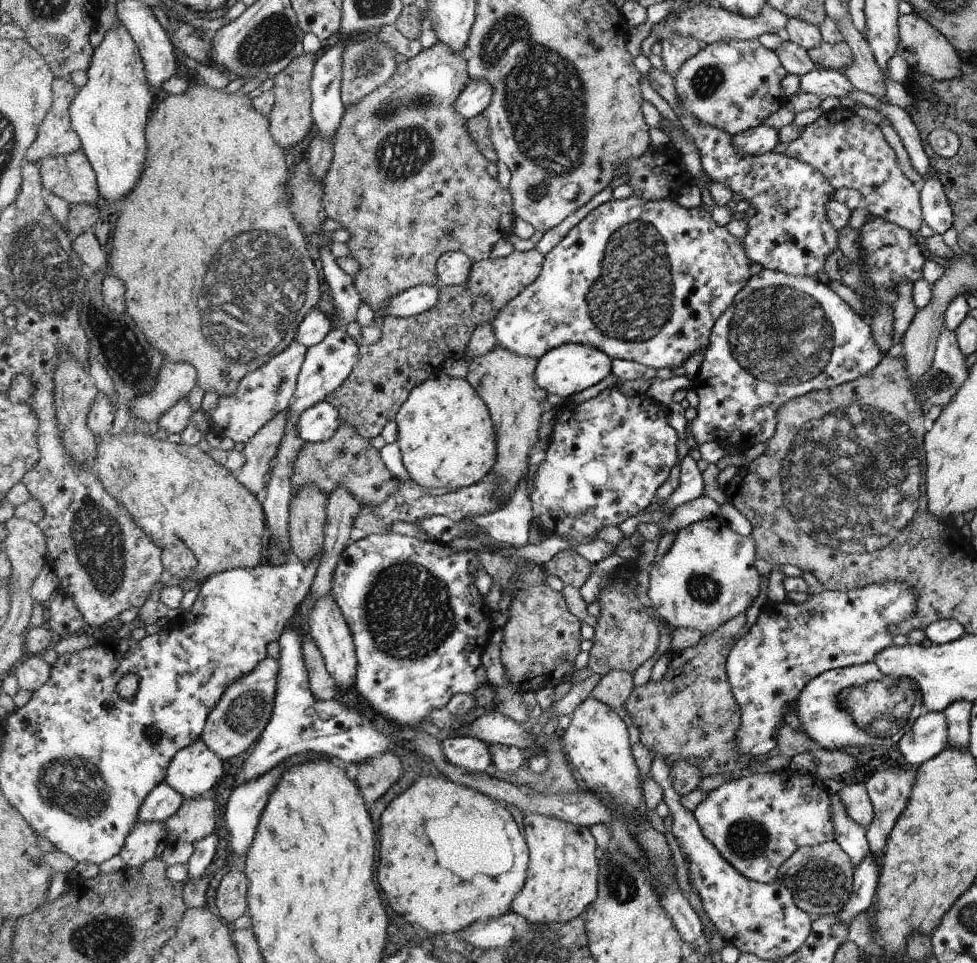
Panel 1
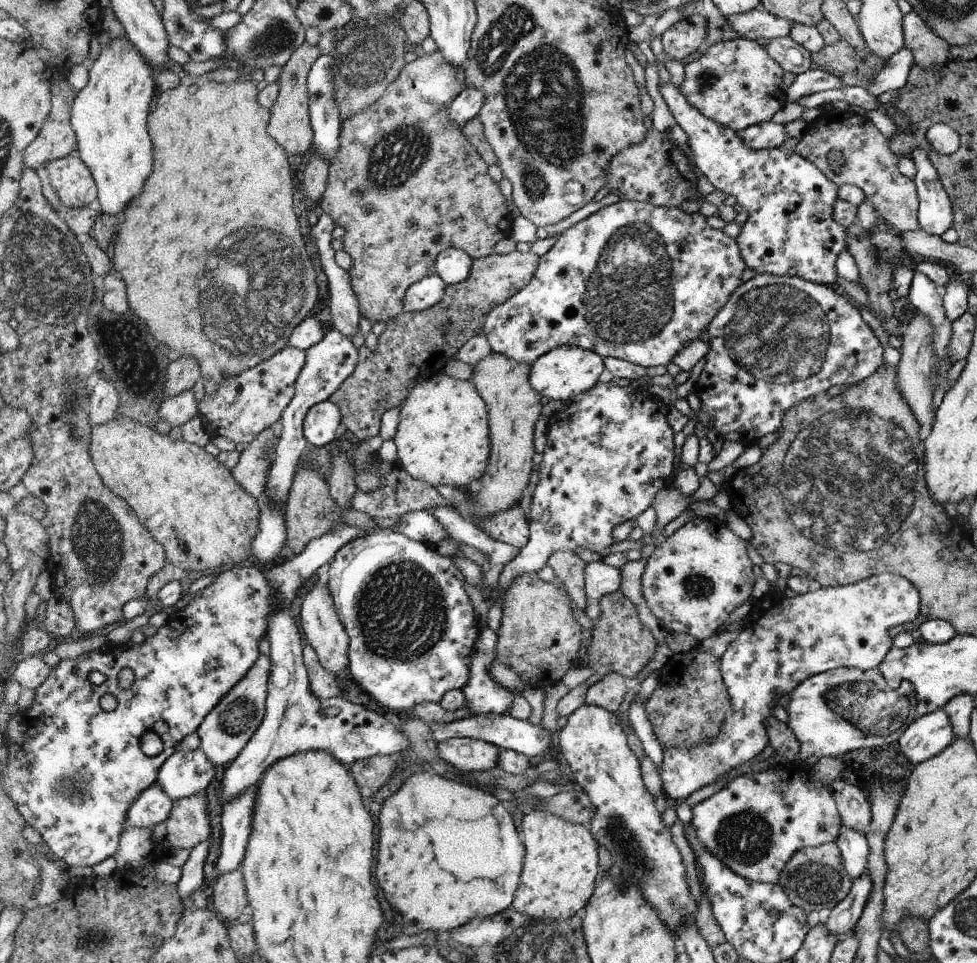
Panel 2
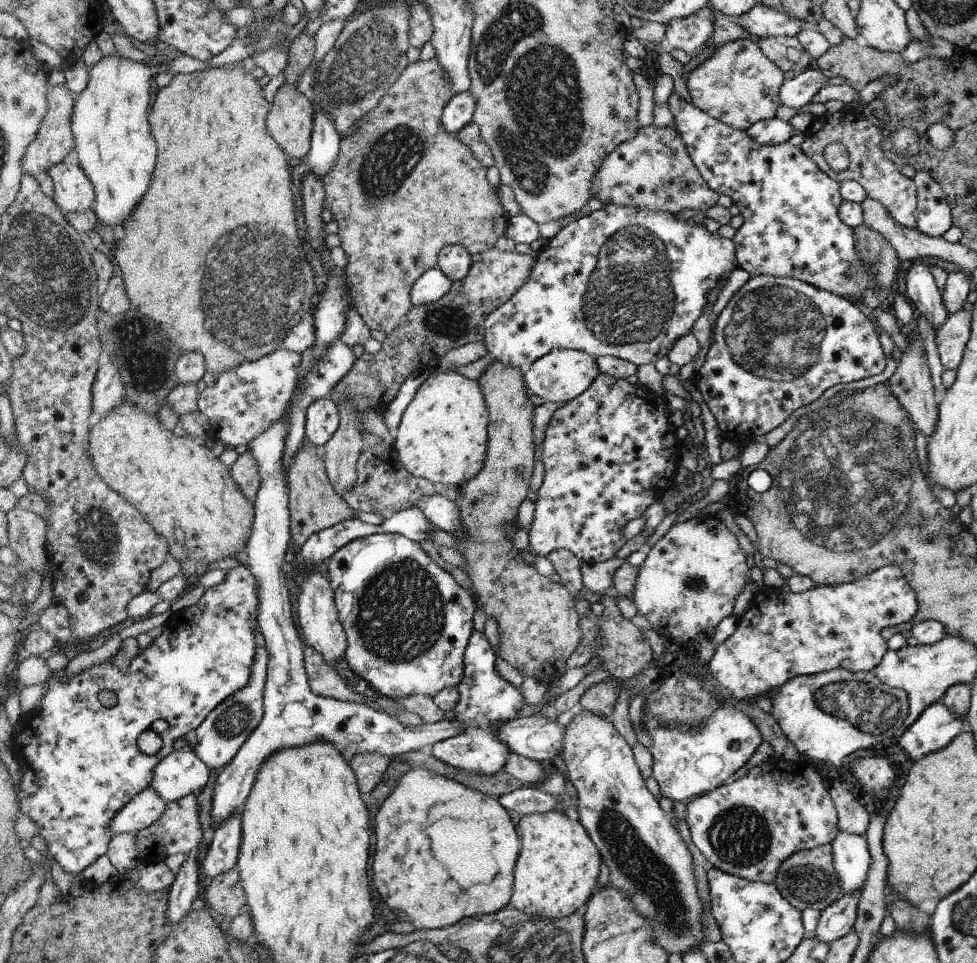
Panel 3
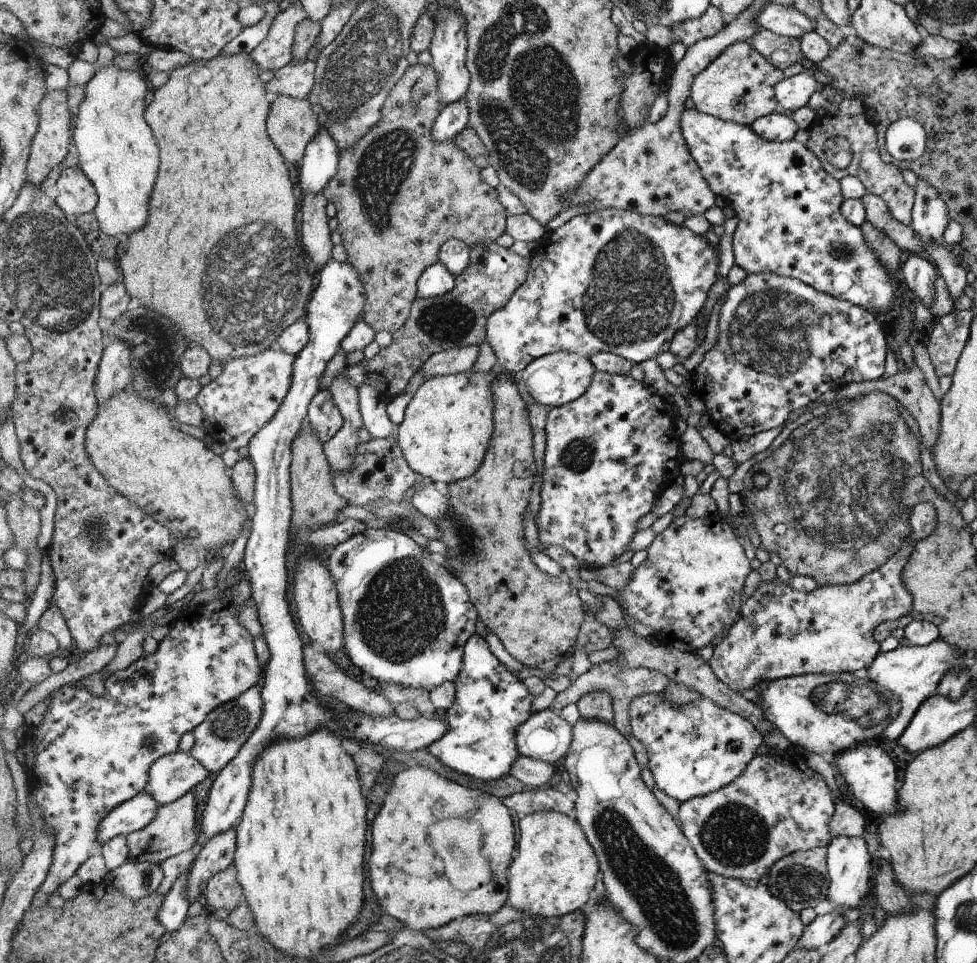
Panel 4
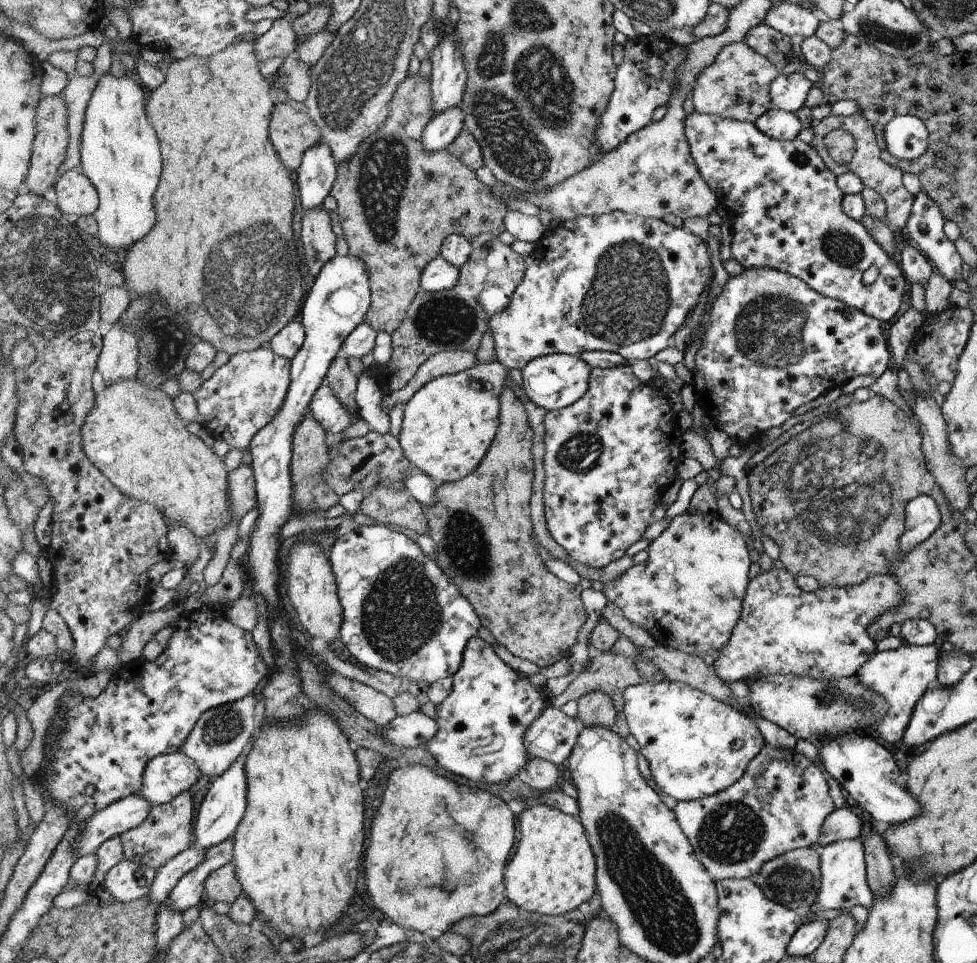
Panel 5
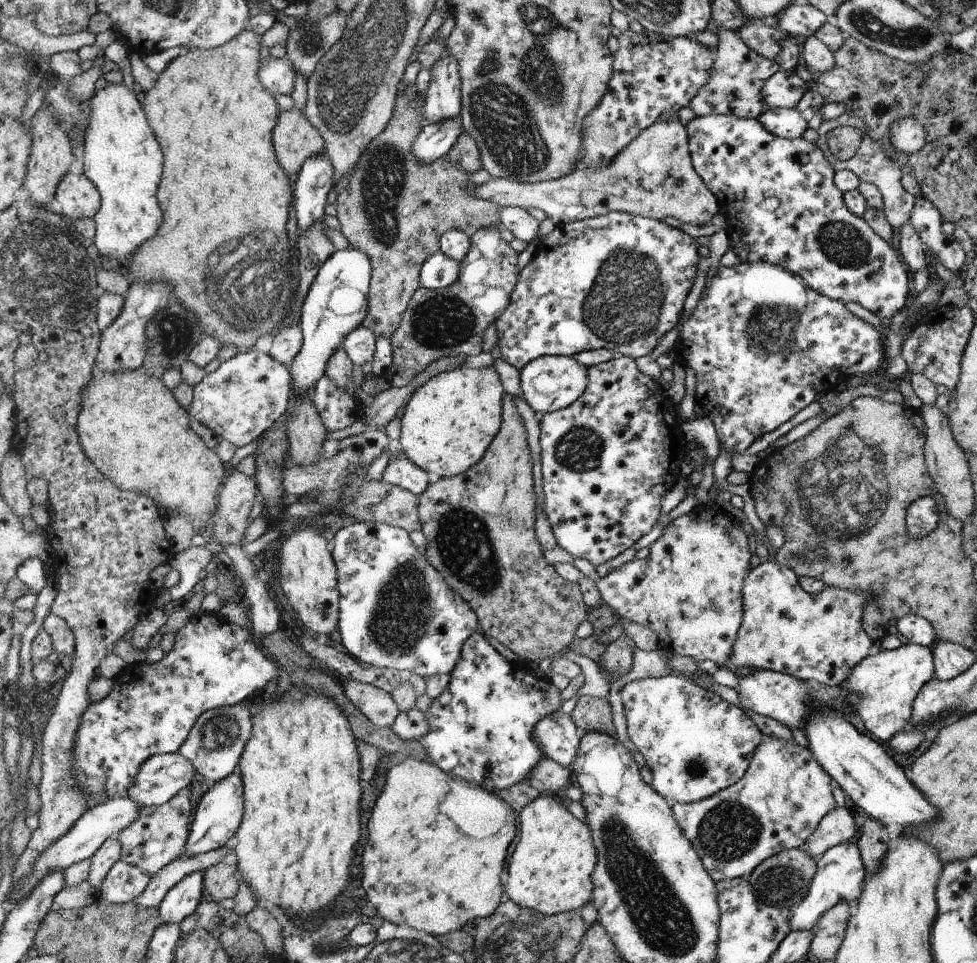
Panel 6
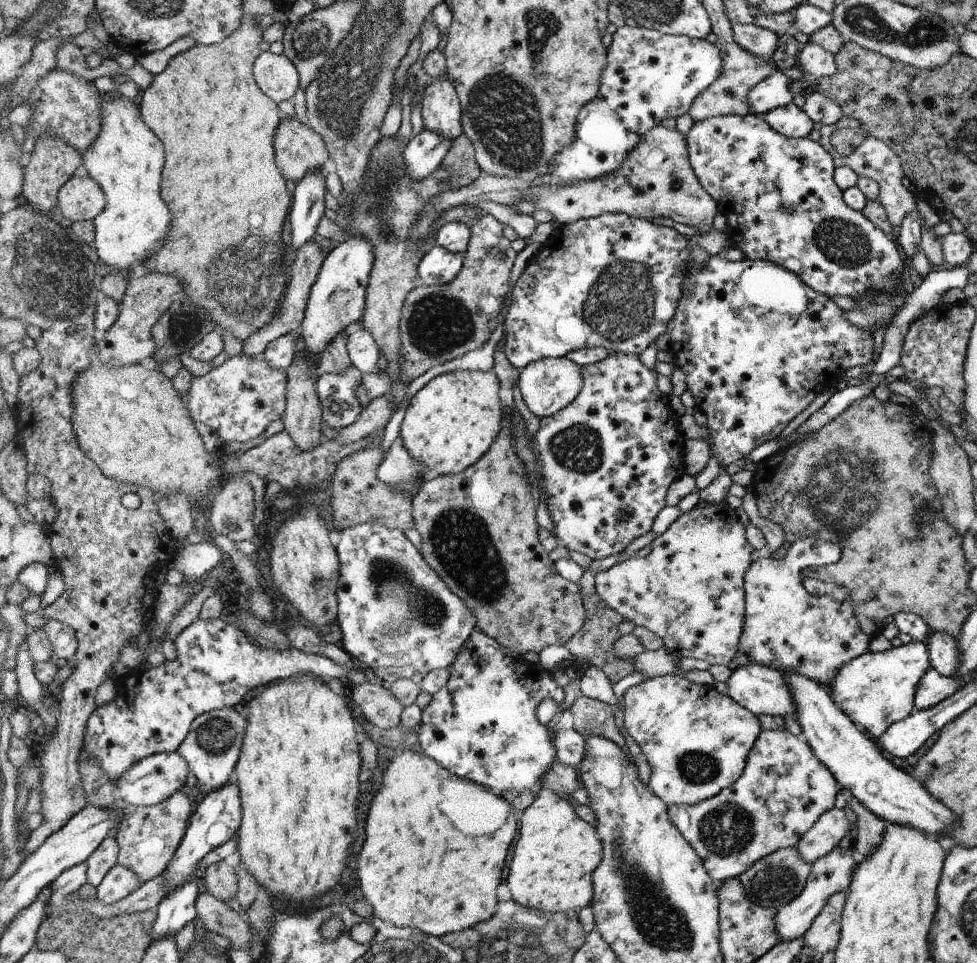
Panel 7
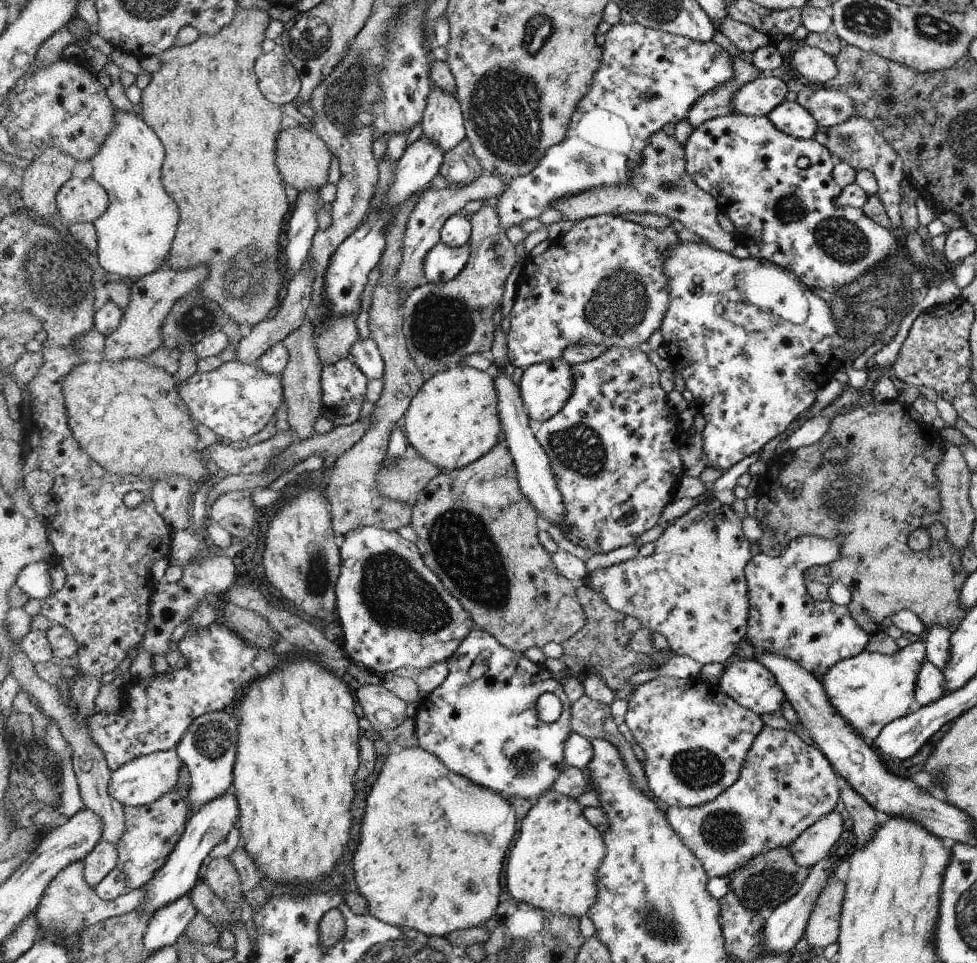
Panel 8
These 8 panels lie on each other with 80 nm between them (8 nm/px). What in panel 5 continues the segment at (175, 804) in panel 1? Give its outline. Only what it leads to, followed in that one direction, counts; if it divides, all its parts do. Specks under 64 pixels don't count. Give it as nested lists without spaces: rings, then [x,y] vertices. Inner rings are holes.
[[[136,794],[115,802],[92,820],[88,821],[78,842],[79,858],[97,854],[101,846],[111,838],[142,826],[152,814],[155,805],[142,794]]]

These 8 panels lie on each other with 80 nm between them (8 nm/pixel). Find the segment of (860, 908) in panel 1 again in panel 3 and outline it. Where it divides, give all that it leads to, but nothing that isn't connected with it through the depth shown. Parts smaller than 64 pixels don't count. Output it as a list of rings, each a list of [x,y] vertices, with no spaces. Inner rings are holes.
[[[861,892],[856,896],[841,896],[833,905],[821,912],[816,930],[811,934],[814,938],[830,944],[834,940],[843,938],[853,930],[857,923],[858,902],[861,901]]]

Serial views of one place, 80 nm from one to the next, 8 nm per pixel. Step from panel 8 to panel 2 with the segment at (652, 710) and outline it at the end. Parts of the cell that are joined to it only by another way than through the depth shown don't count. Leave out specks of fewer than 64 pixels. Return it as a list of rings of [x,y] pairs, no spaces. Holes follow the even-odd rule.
[[[896,572],[876,573],[875,576],[847,586],[814,586],[808,593],[794,597],[788,597],[778,589],[769,589],[762,597],[754,600],[742,632],[728,644],[726,652],[719,658],[721,675],[729,690],[732,712],[726,714],[720,734],[714,736],[708,744],[662,748],[662,764],[658,772],[663,793],[675,801],[686,799],[693,792],[728,776],[729,771],[755,759],[768,746],[766,720],[772,715],[775,704],[783,705],[790,692],[810,676],[839,667],[862,671],[879,668],[885,661],[886,654],[893,648],[893,637],[889,632],[896,626],[913,622],[920,610],[920,592],[908,579]]]

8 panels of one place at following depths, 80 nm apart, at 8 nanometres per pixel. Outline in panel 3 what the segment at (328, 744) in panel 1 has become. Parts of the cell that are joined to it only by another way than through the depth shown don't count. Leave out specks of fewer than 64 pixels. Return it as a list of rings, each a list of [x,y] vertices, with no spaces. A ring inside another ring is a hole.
[[[288,412],[282,418],[260,434],[248,446],[248,451],[256,464],[260,476],[260,488],[254,499],[256,504],[256,521],[253,537],[242,557],[244,563],[256,578],[260,588],[260,609],[258,610],[258,626],[266,641],[265,648],[269,651],[268,681],[265,683],[264,717],[261,725],[252,733],[237,756],[216,776],[214,796],[212,800],[212,828],[220,826],[228,818],[234,818],[239,809],[252,793],[257,775],[265,762],[273,757],[278,750],[302,747],[312,742],[332,742],[338,750],[352,750],[352,754],[378,752],[394,758],[406,755],[409,751],[423,750],[427,745],[434,745],[442,740],[453,738],[462,733],[462,724],[456,719],[447,719],[420,726],[405,726],[400,720],[388,716],[384,711],[356,702],[342,702],[321,695],[313,694],[308,686],[309,676],[304,670],[302,660],[302,640],[298,628],[292,620],[288,584],[284,578],[282,562],[286,556],[286,548],[290,542],[290,514],[288,514],[288,486],[282,472],[282,454],[286,454],[287,438],[291,427]],[[542,716],[518,717],[501,728],[501,740],[513,753],[537,762],[550,764],[564,746],[565,728]]]

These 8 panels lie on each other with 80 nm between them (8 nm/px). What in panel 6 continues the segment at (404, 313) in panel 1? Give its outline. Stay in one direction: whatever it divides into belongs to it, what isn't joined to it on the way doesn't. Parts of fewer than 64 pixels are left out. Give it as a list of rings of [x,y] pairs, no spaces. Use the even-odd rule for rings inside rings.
[[[438,252],[425,262],[419,281],[424,288],[443,289],[453,285],[458,280],[461,271],[461,263],[448,258],[442,252]]]

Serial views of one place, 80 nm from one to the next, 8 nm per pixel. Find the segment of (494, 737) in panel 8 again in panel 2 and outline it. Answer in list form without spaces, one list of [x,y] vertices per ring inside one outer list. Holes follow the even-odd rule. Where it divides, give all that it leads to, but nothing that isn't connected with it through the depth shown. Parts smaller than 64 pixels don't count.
[[[484,628],[478,632],[474,652],[470,654],[470,681],[461,689],[464,708],[473,716],[508,714],[515,693],[495,682],[489,672],[497,654],[498,634]],[[453,737],[437,744],[438,756],[458,771],[484,772],[498,765],[501,749],[480,738]]]

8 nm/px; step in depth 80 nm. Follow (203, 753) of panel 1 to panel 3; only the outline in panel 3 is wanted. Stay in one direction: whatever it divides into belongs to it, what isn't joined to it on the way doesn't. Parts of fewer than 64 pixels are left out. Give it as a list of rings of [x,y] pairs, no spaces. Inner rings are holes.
[[[191,748],[175,751],[158,764],[152,788],[168,804],[182,801],[190,794],[197,796],[212,777],[208,768]]]

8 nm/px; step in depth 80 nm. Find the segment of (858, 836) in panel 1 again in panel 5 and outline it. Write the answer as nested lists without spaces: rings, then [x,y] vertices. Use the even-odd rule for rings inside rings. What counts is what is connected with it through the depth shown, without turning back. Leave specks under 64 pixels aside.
[[[860,837],[855,839],[837,840],[827,844],[821,853],[821,887],[818,891],[817,902],[826,908],[850,911],[856,905],[871,909],[875,901],[874,893],[867,881],[867,866],[863,842]]]

